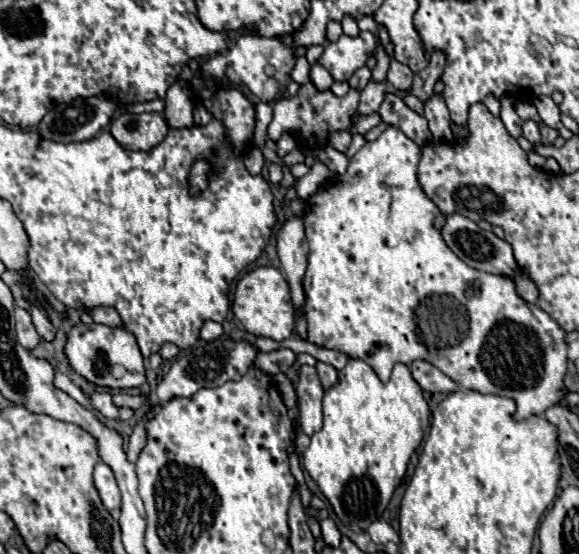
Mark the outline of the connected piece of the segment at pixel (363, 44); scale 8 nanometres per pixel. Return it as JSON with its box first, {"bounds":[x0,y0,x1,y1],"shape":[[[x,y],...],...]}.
{"bounds":[318,32,376,80],"shape":[[[360,32],[360,36],[340,36],[338,42],[330,42],[318,62],[332,74],[334,80],[350,80],[350,76],[366,64],[368,52],[374,52],[376,40],[370,32]]]}

